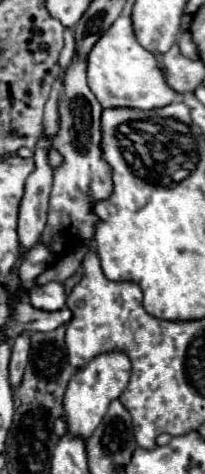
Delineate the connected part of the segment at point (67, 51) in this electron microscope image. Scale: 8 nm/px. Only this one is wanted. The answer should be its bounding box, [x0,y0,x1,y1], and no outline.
[59,28,75,72]

